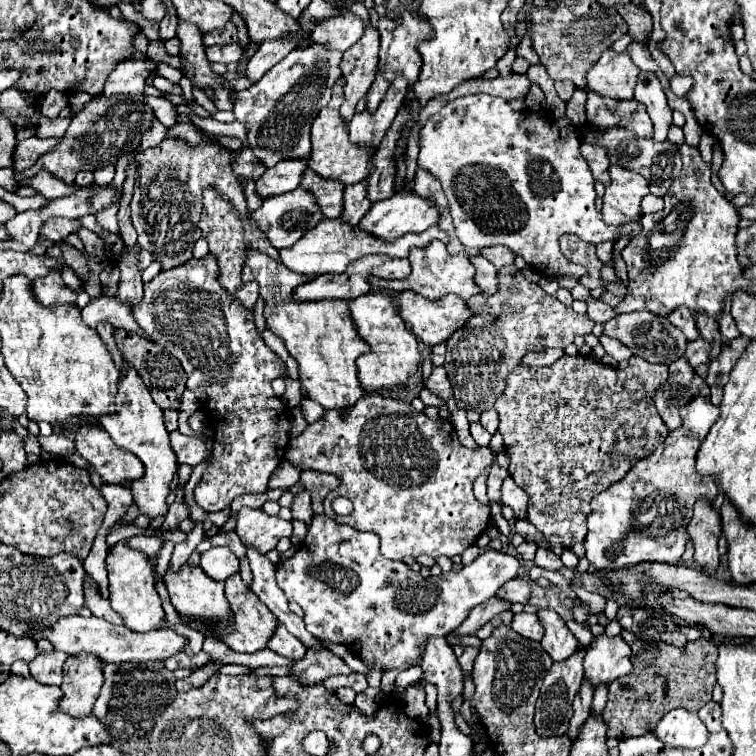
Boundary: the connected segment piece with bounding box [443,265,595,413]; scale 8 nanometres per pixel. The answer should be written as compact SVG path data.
M507 265L499 269L499 291L491 297L485 297L477 303L475 315L467 321L465 327L457 329L447 345L445 353L445 363L443 367L447 369L449 381L453 385L453 399L457 401L459 409L465 411L477 411L483 413L493 407L495 399L503 393L505 389L505 377L511 373L515 365L523 359L525 351L529 345L545 345L545 347L567 347L573 343L577 335L589 335L593 329L593 321L587 315L577 315L571 307L565 307L563 303L557 301L557 297L547 295L537 283L527 281L521 275L521 269L515 265Z

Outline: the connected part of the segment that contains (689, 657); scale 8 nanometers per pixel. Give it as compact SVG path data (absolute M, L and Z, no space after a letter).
M623 631L621 637L633 651L633 673L631 677L623 677L609 685L609 699L603 709L609 737L621 741L649 733L671 709L683 707L687 711L699 711L707 701L711 701L717 647L709 639L701 637L697 641L687 641L685 647L675 647L667 643L639 645L639 639L629 631Z

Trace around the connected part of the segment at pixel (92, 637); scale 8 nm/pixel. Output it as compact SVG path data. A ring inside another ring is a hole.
M61 617L55 625L43 629L43 633L31 633L33 641L47 639L53 649L63 651L67 655L79 655L79 653L93 653L103 663L123 663L123 661L165 661L173 657L175 653L181 653L187 645L187 639L173 629L155 629L151 633L135 633L127 631L125 627L111 625L99 617Z

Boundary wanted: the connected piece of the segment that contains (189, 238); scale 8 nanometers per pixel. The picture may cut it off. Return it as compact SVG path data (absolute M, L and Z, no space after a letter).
M165 139L157 147L149 147L137 155L137 183L131 201L131 219L139 235L139 245L155 255L157 261L163 263L163 269L171 269L175 265L183 265L193 257L193 245L201 237L201 229L197 227L201 215L201 193L209 185L213 185L219 193L225 193L231 203L237 207L241 217L247 217L247 197L243 193L243 181L233 173L233 157L221 145L197 145L191 147L187 141L179 139Z

